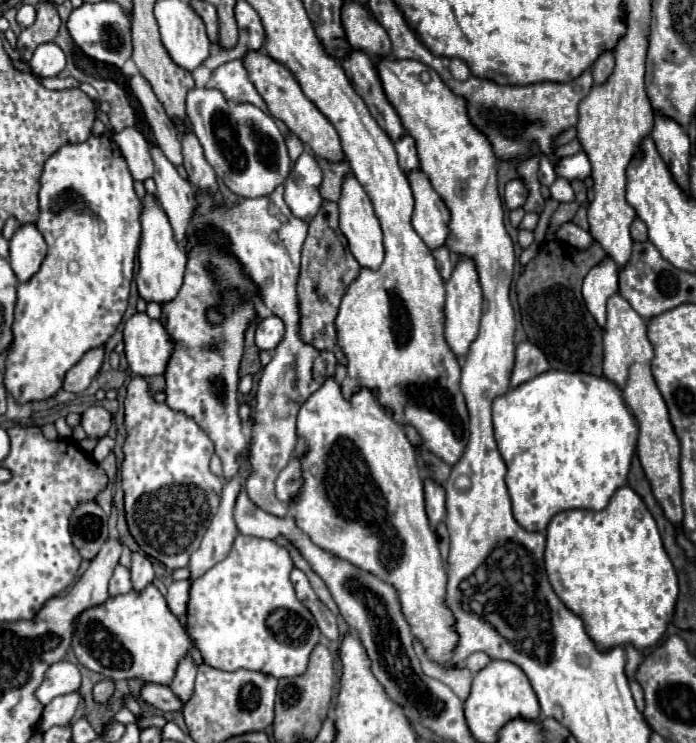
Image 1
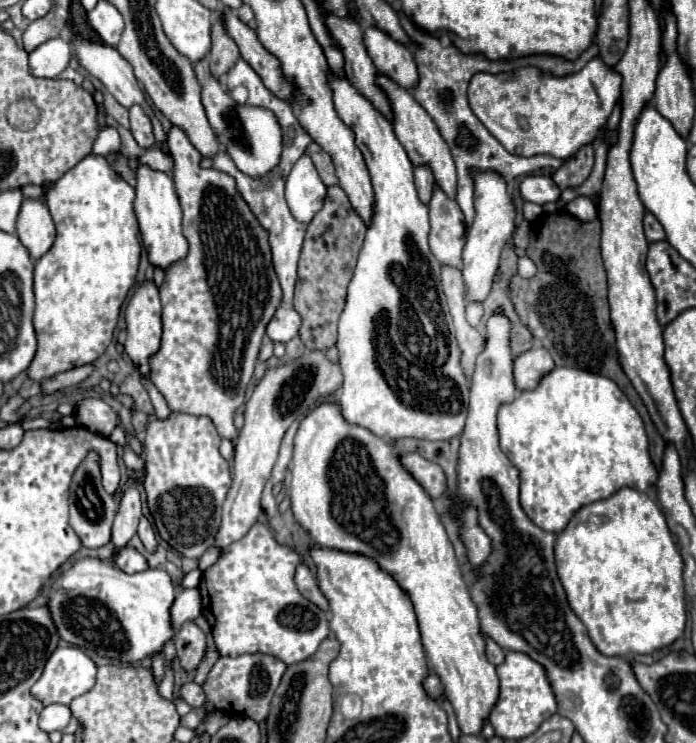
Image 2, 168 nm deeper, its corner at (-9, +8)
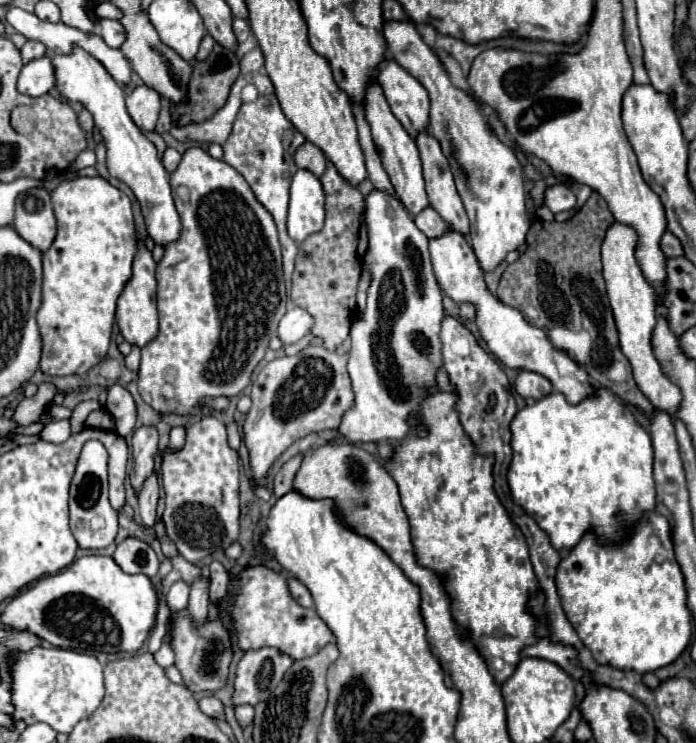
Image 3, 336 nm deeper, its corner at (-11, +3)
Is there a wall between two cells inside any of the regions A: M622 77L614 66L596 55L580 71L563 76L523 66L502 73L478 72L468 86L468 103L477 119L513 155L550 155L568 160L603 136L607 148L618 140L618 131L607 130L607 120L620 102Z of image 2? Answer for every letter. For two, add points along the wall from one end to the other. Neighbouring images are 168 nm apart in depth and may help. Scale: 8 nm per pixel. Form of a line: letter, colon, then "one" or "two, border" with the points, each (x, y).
A: one

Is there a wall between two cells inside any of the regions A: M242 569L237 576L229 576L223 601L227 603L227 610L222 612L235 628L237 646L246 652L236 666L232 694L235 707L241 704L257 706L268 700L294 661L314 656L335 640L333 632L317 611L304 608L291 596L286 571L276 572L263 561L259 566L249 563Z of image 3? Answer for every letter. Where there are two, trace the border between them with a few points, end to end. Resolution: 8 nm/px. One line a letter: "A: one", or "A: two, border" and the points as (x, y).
A: two, border (246, 653), (251, 649), (271, 646), (285, 653), (293, 661)

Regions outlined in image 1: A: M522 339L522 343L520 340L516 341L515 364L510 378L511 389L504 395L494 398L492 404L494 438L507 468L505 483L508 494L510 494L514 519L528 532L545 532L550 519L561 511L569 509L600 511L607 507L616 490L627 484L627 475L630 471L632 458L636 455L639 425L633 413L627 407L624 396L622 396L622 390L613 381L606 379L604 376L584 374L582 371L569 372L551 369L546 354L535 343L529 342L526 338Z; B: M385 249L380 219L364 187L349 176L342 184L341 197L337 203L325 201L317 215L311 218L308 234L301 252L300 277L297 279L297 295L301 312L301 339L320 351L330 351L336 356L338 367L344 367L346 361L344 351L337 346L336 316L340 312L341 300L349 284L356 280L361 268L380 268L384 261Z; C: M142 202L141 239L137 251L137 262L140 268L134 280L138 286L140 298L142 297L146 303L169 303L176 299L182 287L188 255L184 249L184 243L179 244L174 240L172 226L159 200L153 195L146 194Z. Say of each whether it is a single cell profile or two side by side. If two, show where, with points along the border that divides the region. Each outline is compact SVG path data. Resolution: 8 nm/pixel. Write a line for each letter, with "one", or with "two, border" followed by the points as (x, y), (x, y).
A: two, border (550, 369), (525, 380), (511, 389)
B: two, border (337, 203), (339, 230), (346, 239), (347, 248), (351, 255), (361, 267)
C: one

